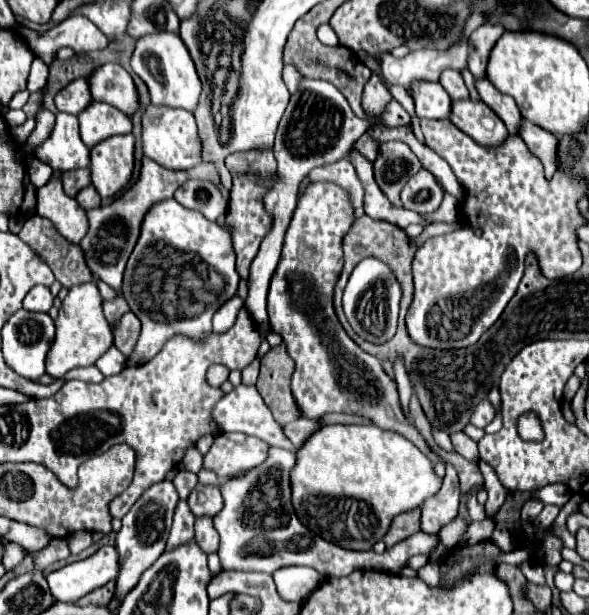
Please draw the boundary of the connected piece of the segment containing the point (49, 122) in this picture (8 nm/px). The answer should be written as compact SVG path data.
M42 108L40 114L36 116L36 128L30 134L30 138L28 138L28 146L40 144L48 136L48 130L52 130L52 126L54 126L54 114Z

